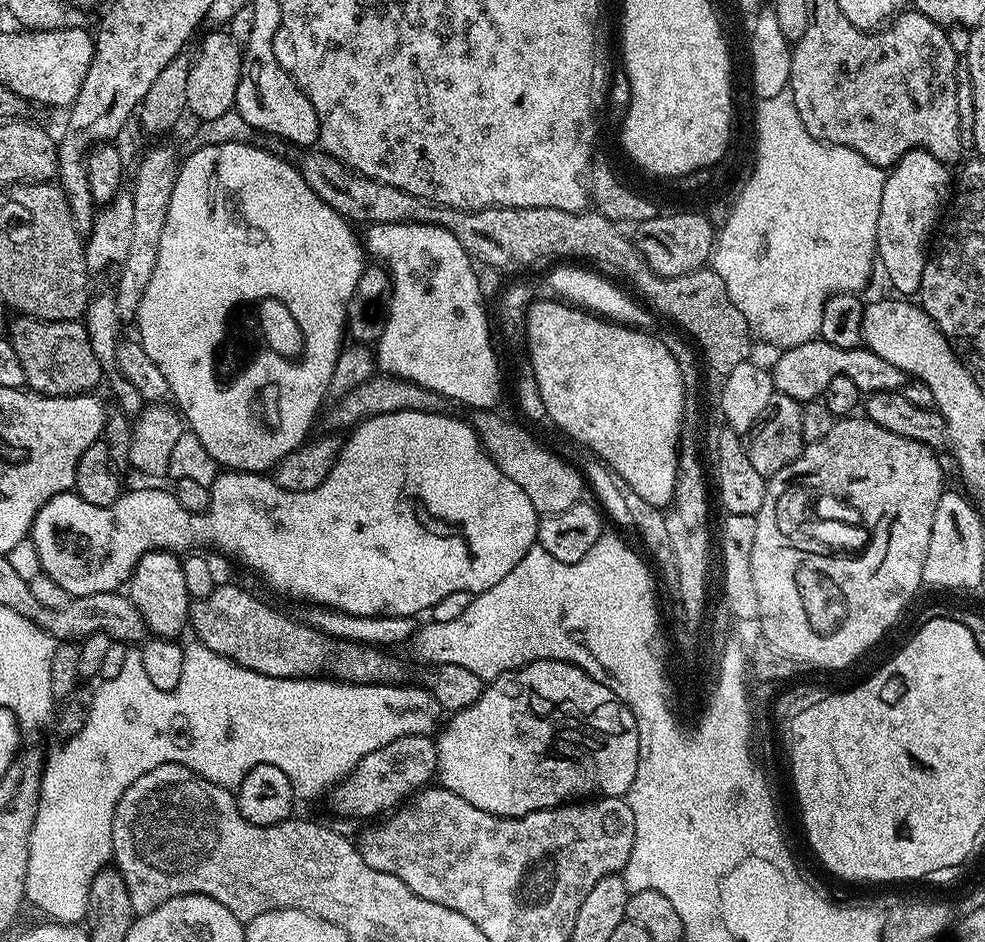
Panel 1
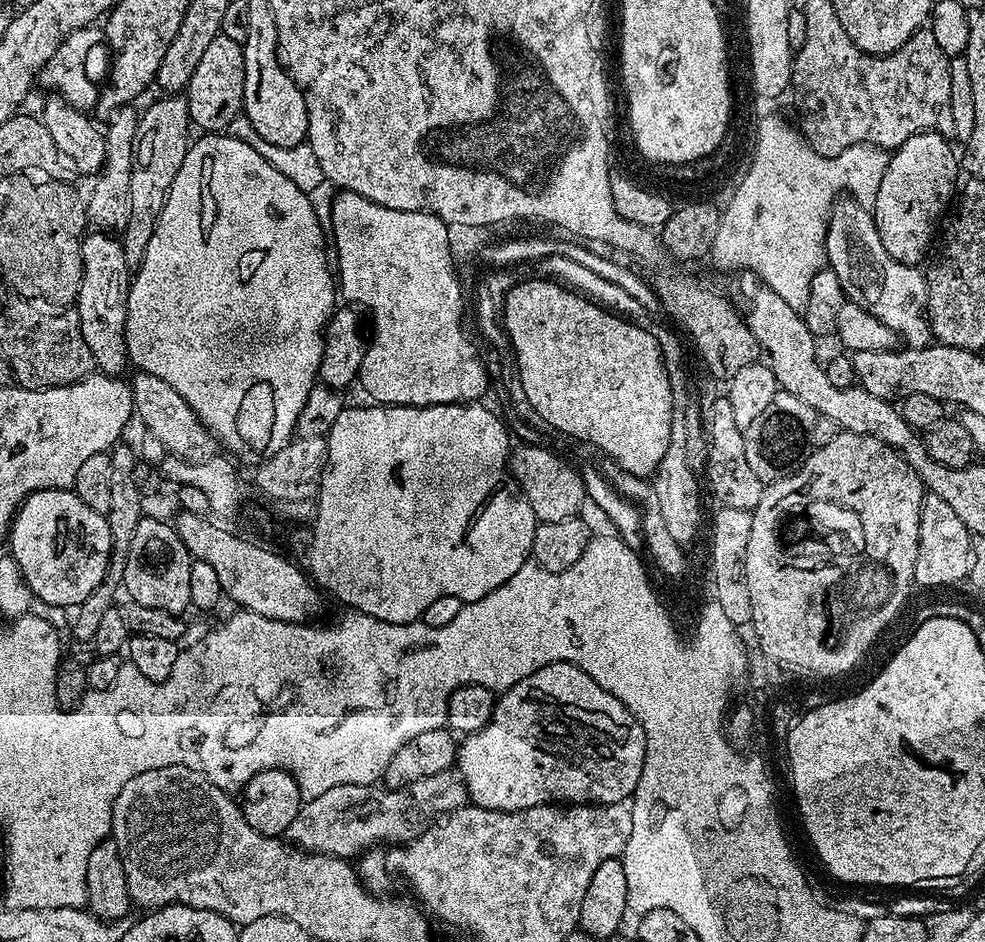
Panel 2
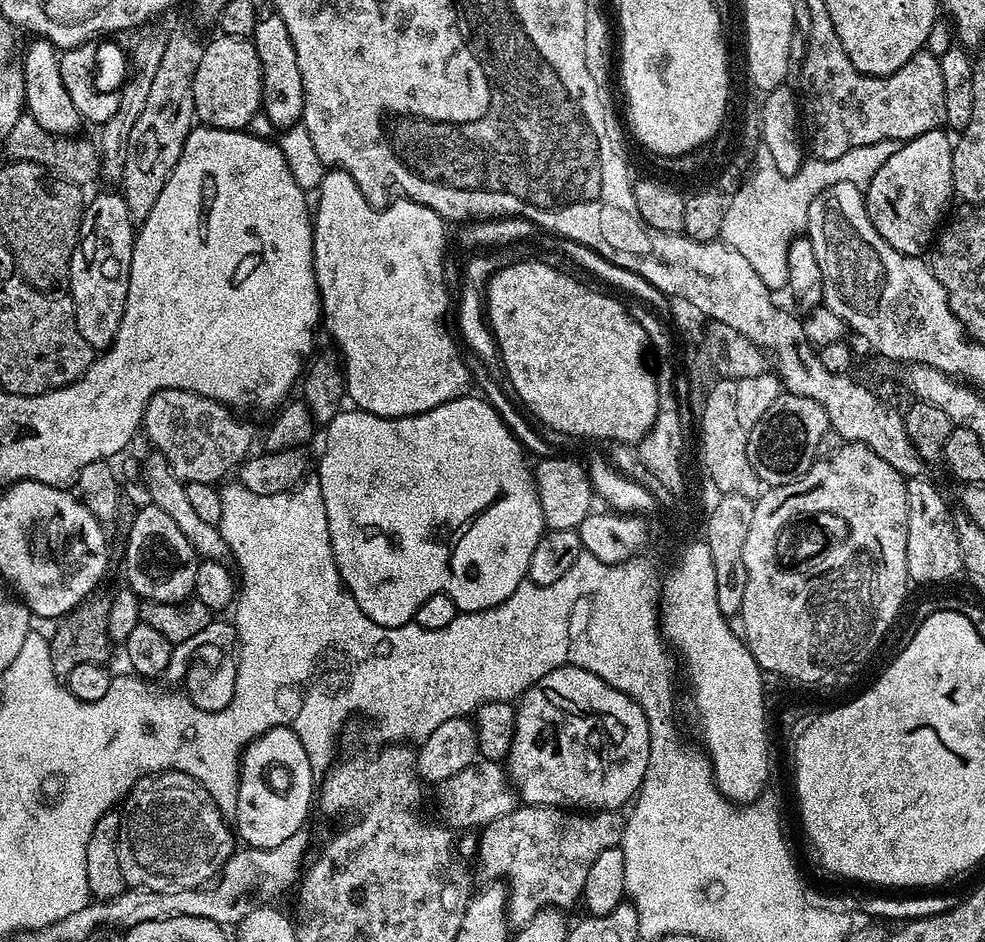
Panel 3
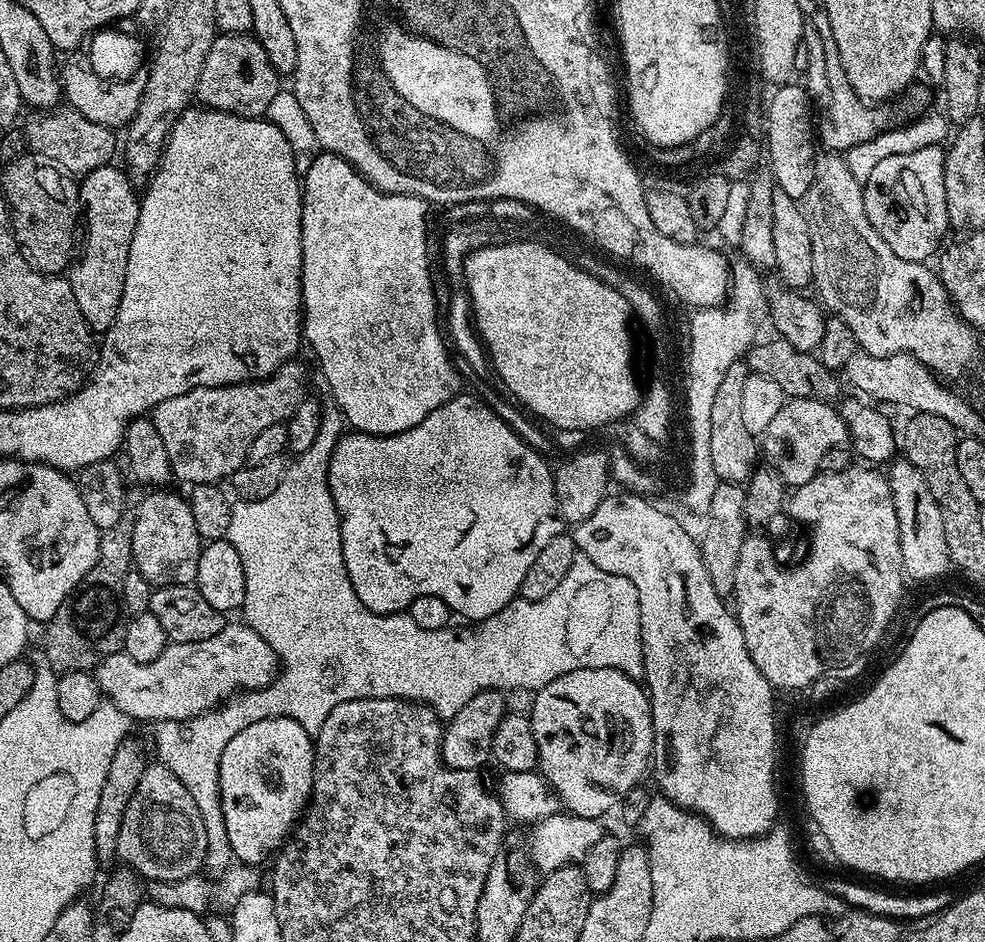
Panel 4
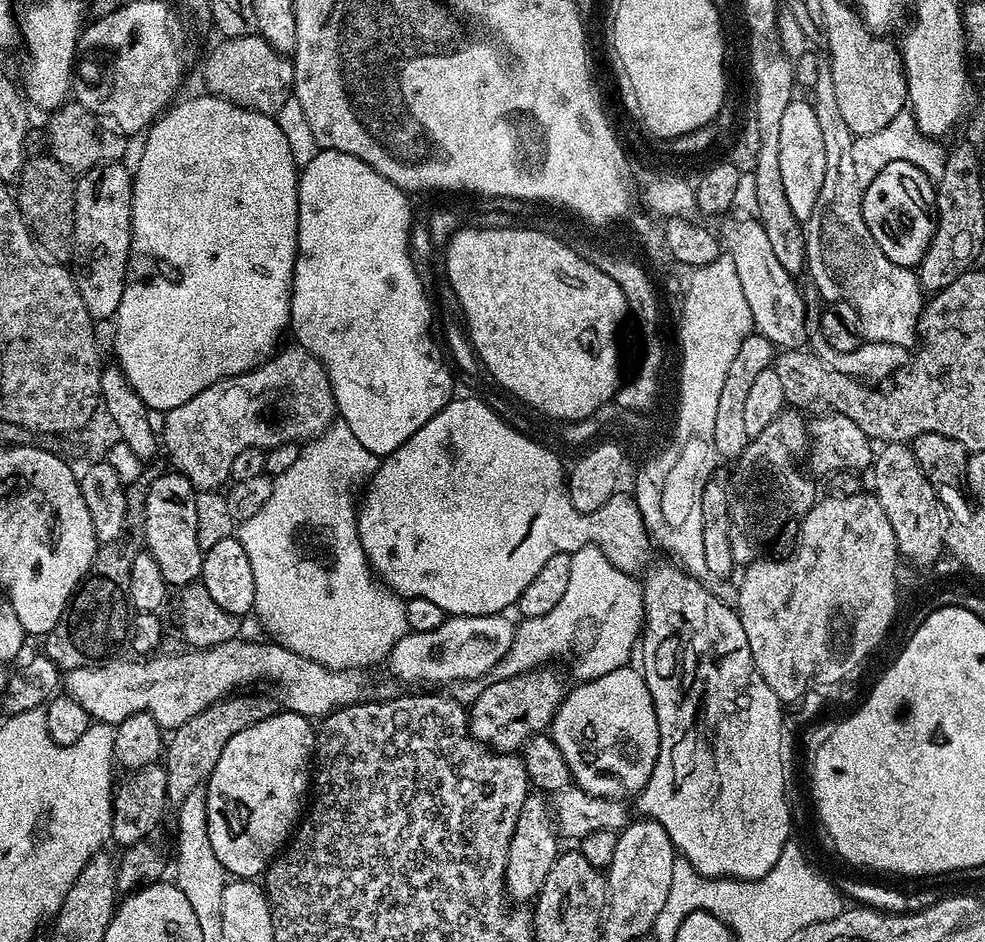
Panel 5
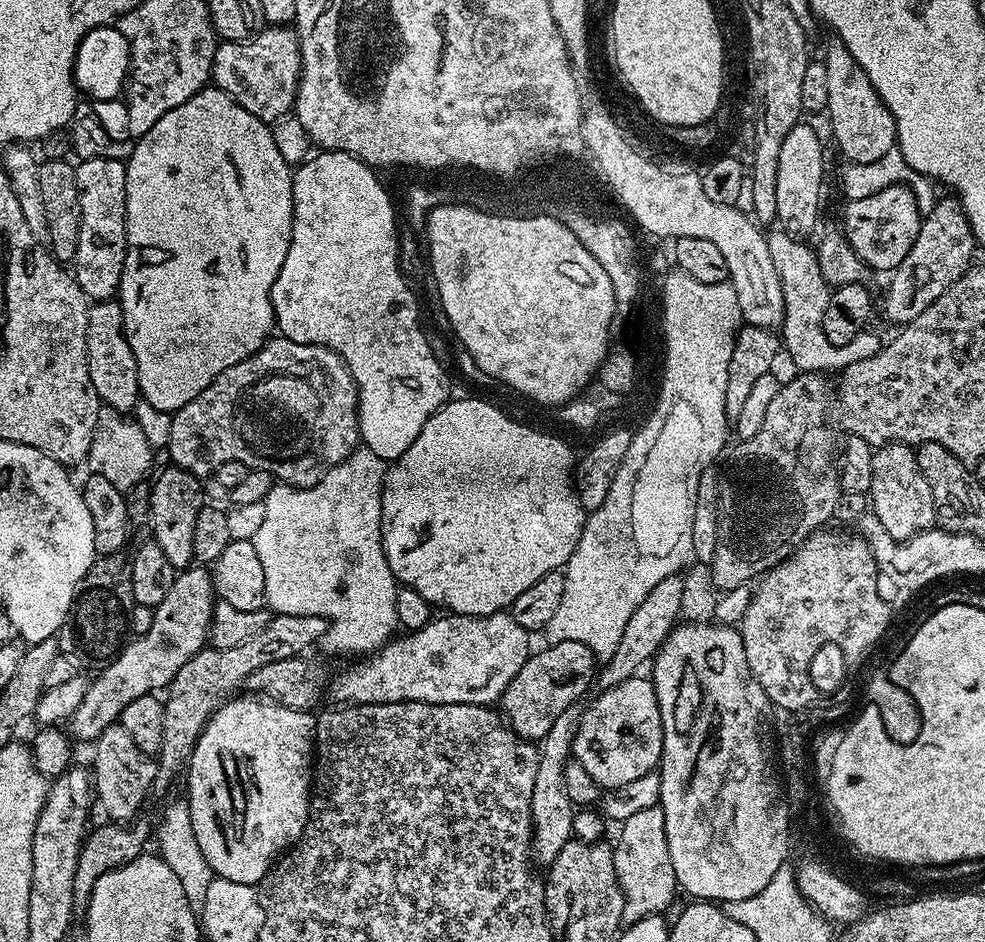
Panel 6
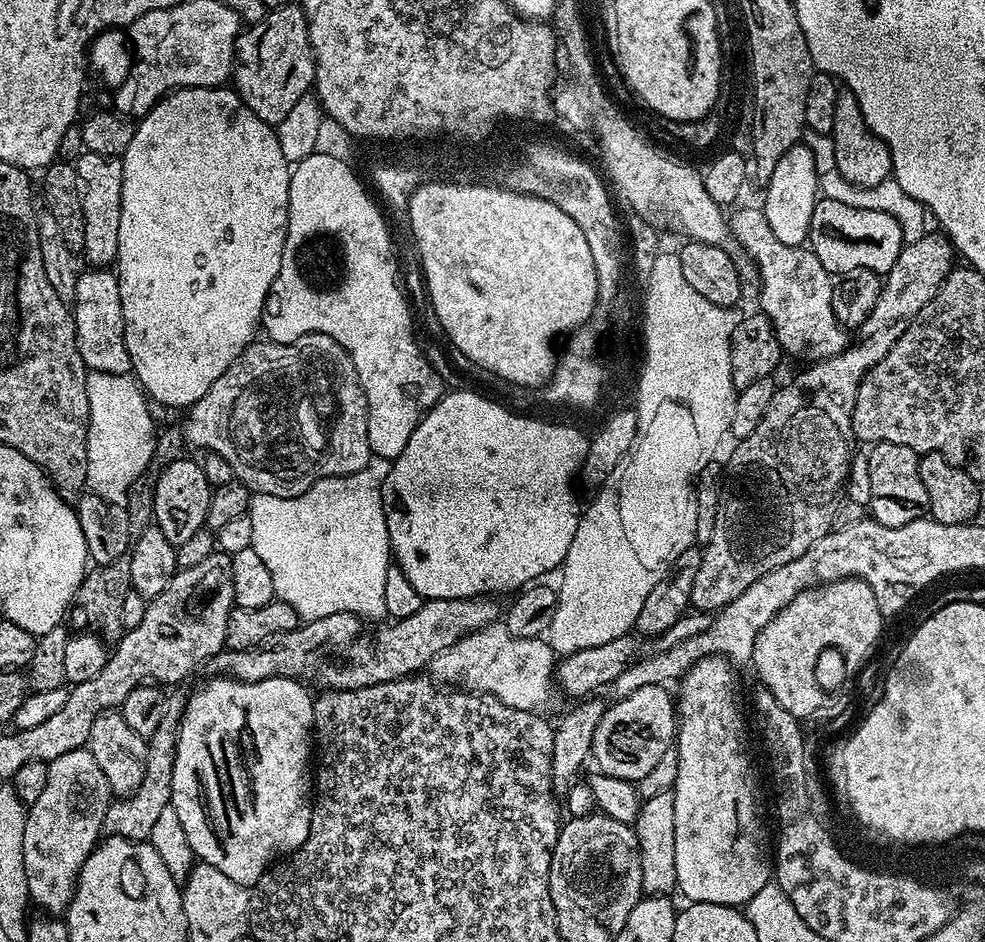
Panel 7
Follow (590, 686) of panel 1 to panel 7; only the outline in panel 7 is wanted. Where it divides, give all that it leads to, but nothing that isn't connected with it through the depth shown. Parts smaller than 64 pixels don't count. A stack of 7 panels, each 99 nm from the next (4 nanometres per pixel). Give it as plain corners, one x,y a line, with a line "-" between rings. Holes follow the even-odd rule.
663,684
643,686
628,697
609,703
602,722
594,730
591,759
599,771
614,778
639,782
653,770
662,754
674,747
676,739
676,705
673,693

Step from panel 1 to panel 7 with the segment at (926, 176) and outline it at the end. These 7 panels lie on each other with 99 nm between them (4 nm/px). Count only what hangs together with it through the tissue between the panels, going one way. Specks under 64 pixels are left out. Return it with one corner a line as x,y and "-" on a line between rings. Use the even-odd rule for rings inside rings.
817,199
814,218
810,218
807,243
815,252
818,262
833,277
850,274
850,270
870,270
886,274
898,262
898,254
904,248
904,235
898,218
882,210
862,210
858,206
846,206
846,202

